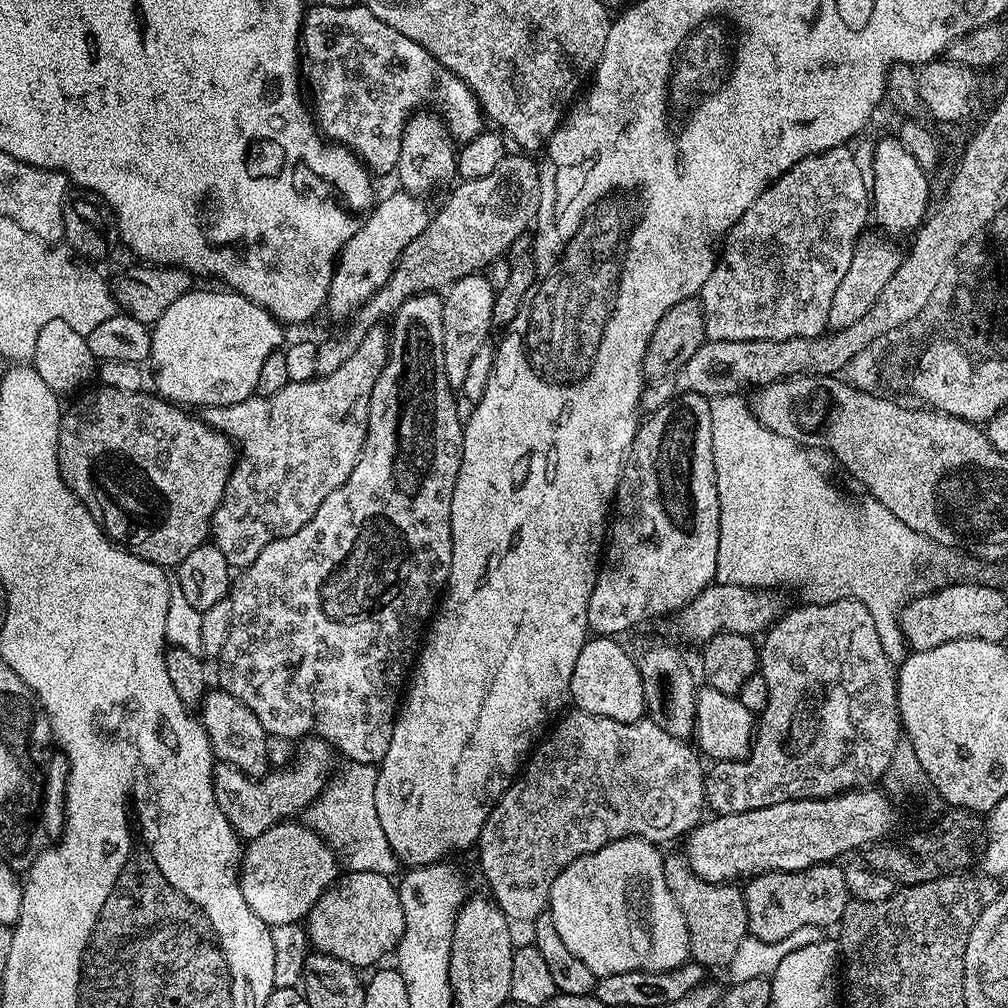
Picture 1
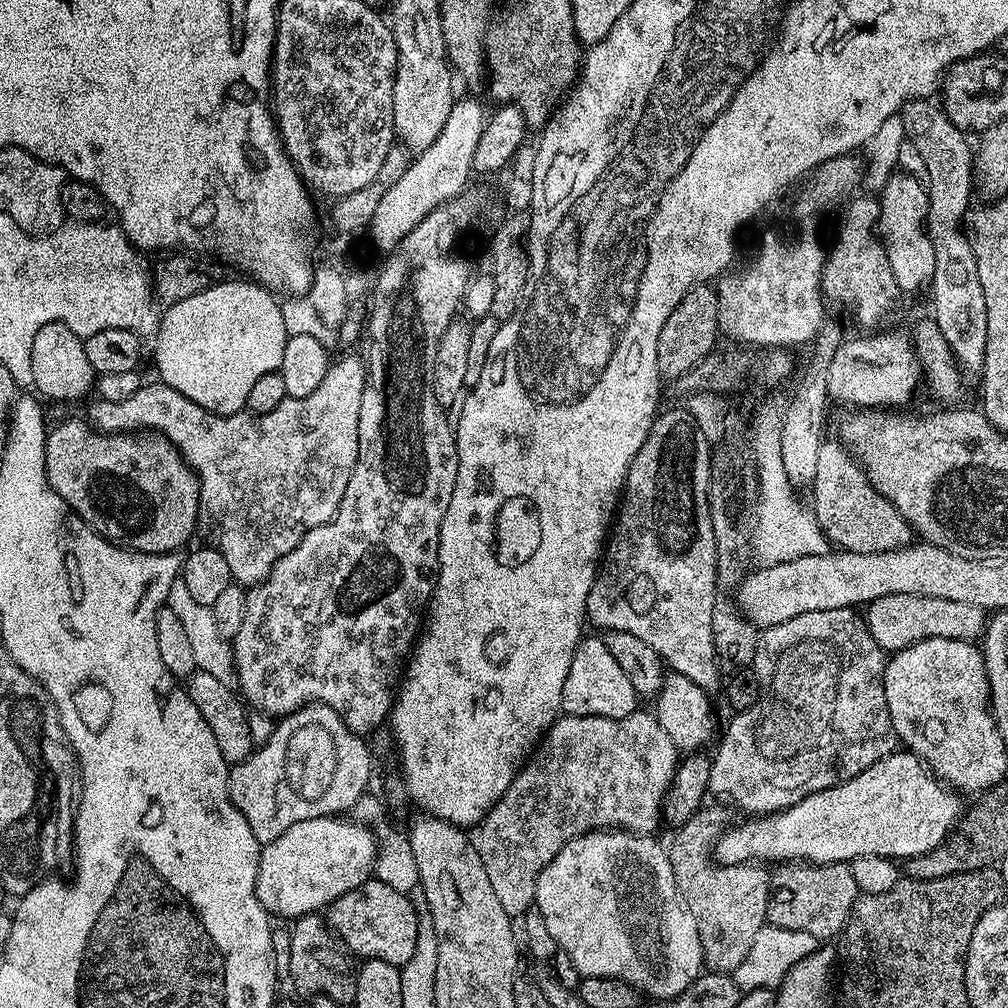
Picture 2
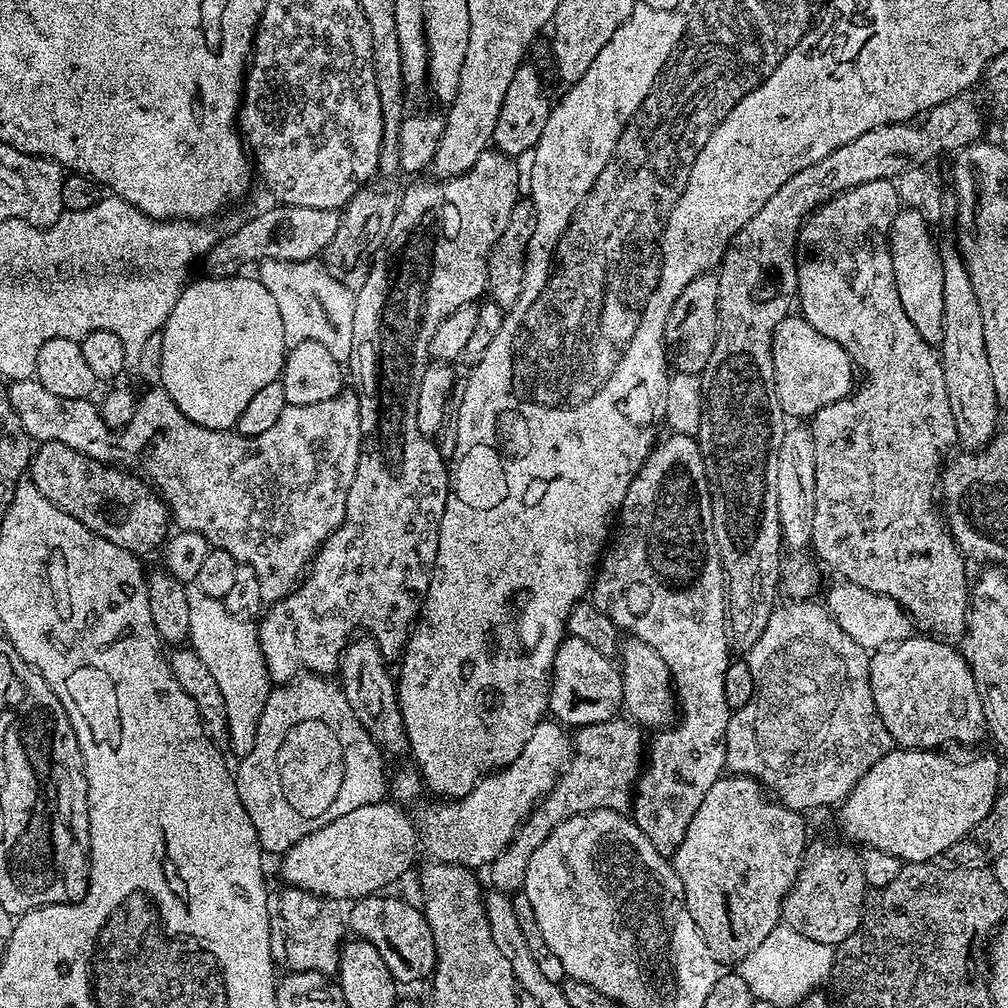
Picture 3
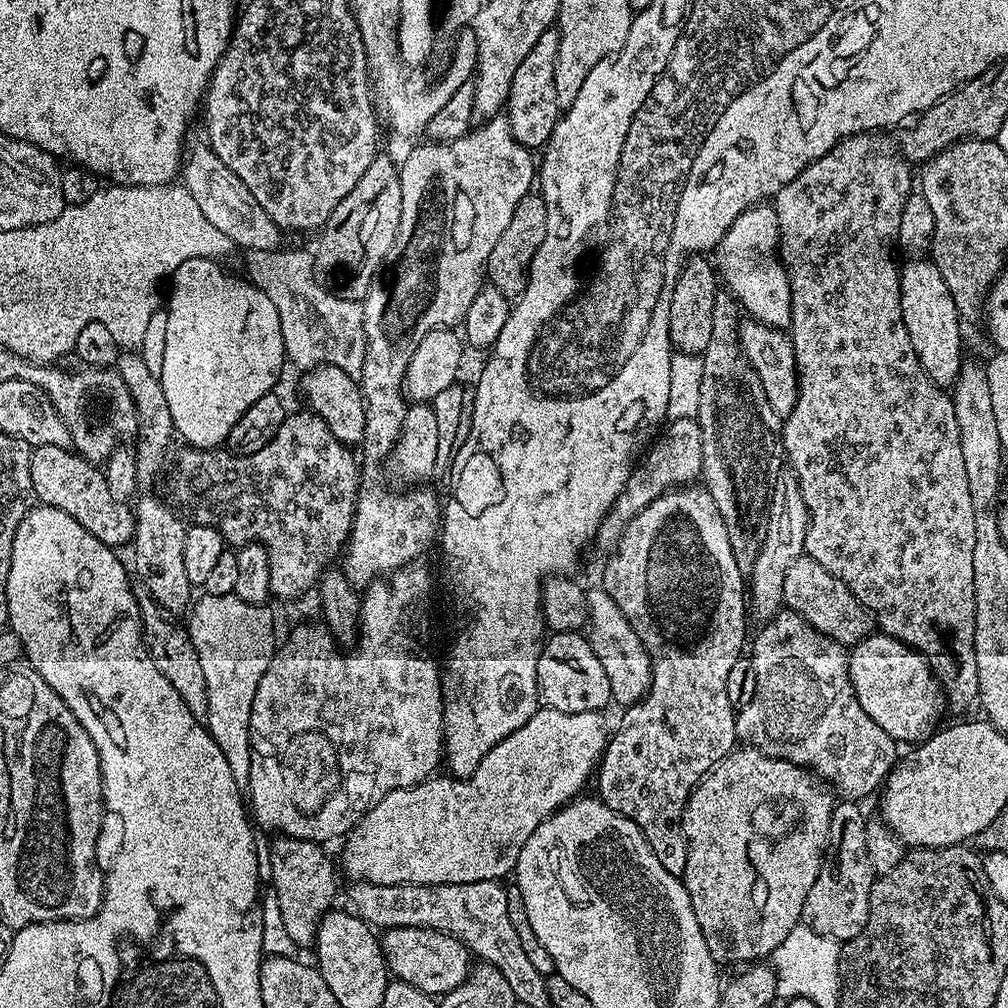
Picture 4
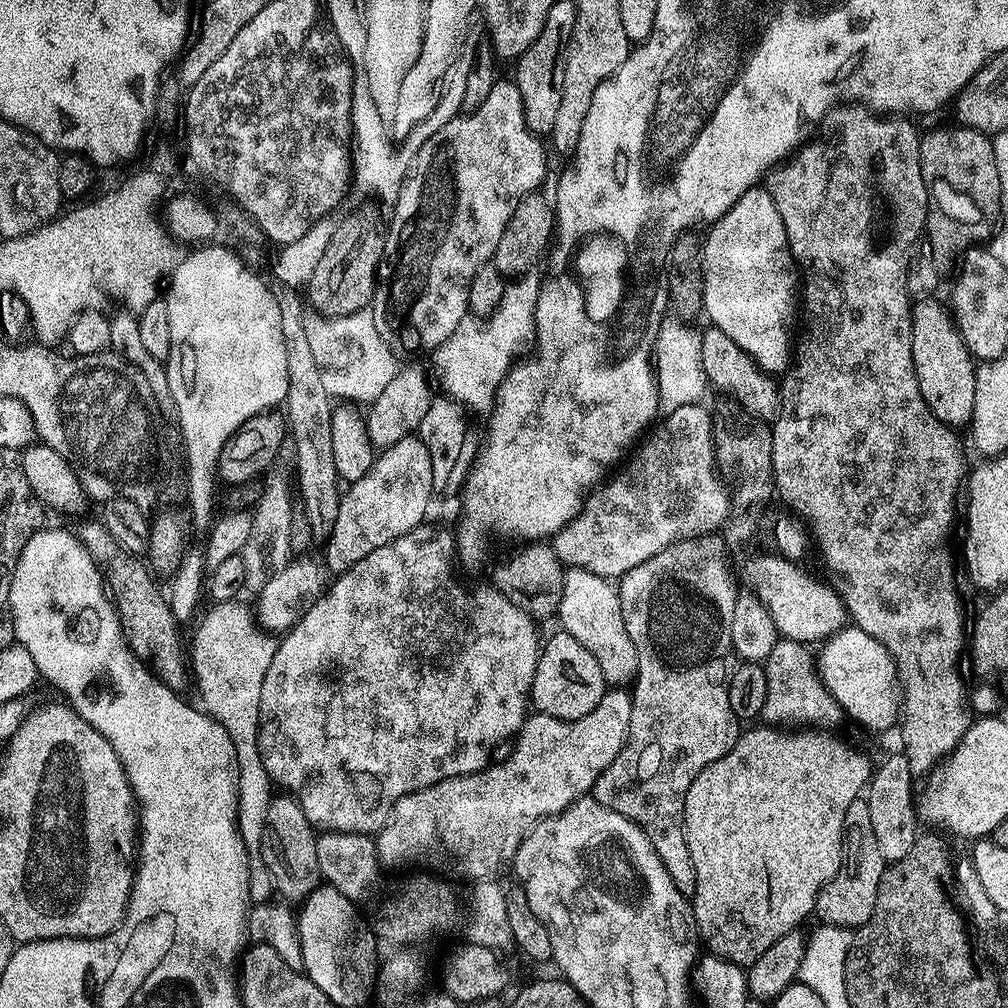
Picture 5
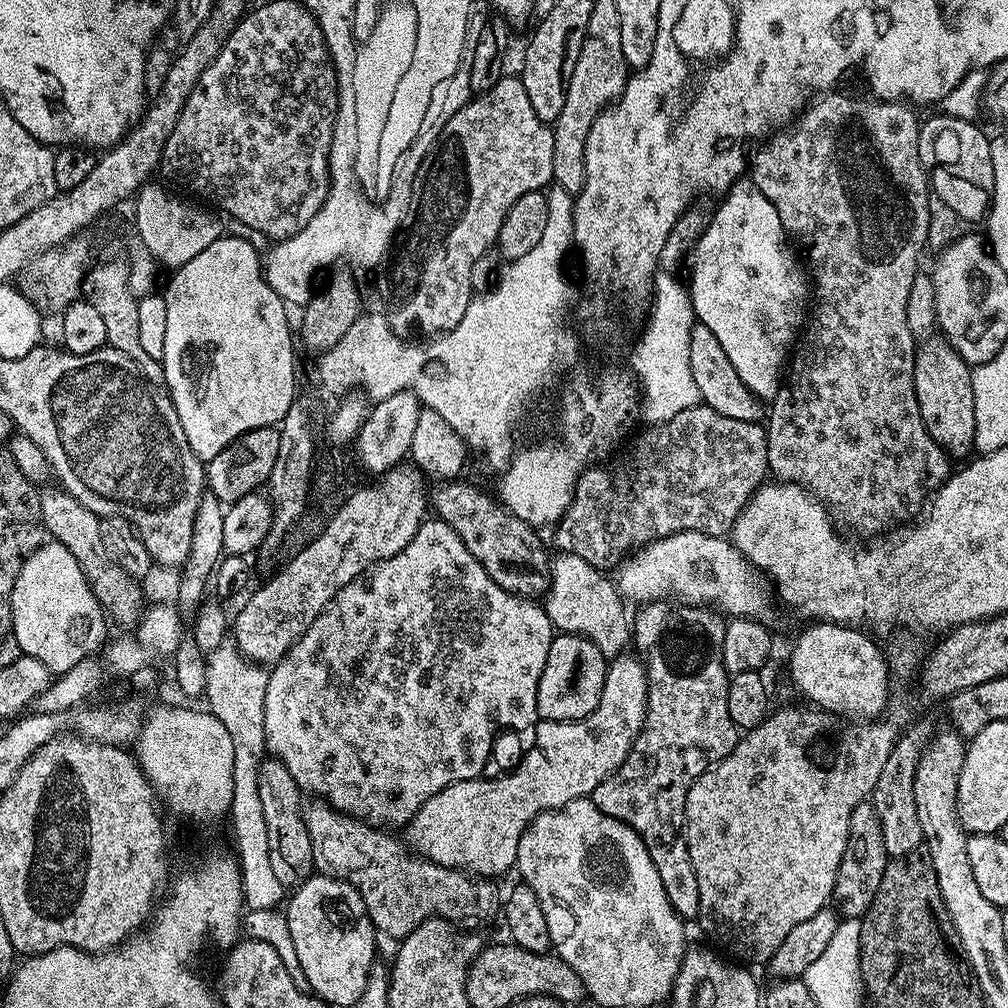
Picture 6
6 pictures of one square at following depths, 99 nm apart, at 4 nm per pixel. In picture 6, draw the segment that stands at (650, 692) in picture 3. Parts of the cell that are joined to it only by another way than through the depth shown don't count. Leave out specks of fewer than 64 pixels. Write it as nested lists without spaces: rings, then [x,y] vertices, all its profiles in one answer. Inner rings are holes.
[[[557,551],[550,560],[550,583],[548,591],[542,597],[542,607],[546,615],[550,618],[553,629],[564,634],[575,634],[584,636],[598,650],[602,650],[605,658],[616,658],[625,651],[624,648],[630,644],[630,612],[627,612],[626,601],[616,589],[615,583],[603,576],[601,569],[597,565],[586,562],[586,558],[578,558],[578,554]]]

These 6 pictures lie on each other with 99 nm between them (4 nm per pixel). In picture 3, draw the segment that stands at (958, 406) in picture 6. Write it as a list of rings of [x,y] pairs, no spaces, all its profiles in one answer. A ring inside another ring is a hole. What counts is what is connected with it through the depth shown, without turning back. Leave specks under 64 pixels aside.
[[[901,207],[900,212],[894,218],[888,235],[888,249],[894,266],[894,286],[898,286],[898,299],[902,301],[902,310],[906,310],[906,318],[914,322],[914,330],[922,334],[922,338],[928,344],[939,345],[942,338],[942,258],[939,247],[932,245],[932,232],[930,221],[918,210]]]

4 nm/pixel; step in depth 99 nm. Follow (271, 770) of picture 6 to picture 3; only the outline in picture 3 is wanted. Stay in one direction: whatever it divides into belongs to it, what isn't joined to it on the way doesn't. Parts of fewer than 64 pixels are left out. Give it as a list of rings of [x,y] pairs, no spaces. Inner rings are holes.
[[[284,886],[281,889],[280,901],[277,904],[275,901],[274,908],[280,911],[278,928],[285,942],[284,964],[294,972],[317,972],[335,977],[340,971],[340,950],[346,940],[346,912],[341,901],[302,888]]]

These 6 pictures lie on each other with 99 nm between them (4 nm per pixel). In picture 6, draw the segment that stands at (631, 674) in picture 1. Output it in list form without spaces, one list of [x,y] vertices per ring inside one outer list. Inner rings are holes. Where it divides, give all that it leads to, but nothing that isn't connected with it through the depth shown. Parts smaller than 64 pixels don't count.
[[[556,634],[542,670],[536,695],[536,715],[540,720],[581,720],[589,716],[602,698],[602,686],[609,661],[584,636]]]

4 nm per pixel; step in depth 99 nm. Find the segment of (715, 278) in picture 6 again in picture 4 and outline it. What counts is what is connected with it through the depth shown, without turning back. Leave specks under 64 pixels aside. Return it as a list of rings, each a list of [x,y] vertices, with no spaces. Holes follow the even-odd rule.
[[[768,202],[758,203],[742,214],[738,214],[738,218],[734,218],[730,230],[726,230],[726,234],[714,249],[714,267],[723,287],[725,284],[729,288],[725,289],[743,311],[744,308],[748,311],[747,315],[751,319],[761,324],[768,324],[772,328],[784,330],[792,322],[792,291],[788,281],[788,272],[780,263],[780,257],[777,255],[779,242],[780,227],[778,226],[775,207]]]

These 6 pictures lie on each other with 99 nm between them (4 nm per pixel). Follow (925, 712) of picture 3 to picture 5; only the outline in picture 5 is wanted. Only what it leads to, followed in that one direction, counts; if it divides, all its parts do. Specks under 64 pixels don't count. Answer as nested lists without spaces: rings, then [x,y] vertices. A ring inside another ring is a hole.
[[[845,626],[837,636],[832,636],[819,649],[818,671],[828,693],[835,698],[841,713],[857,720],[864,728],[872,732],[884,732],[897,723],[902,712],[902,693],[900,676],[896,673],[896,664],[892,656],[870,634],[855,626]]]

